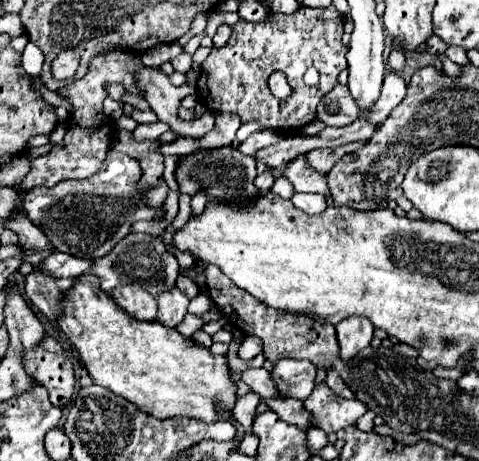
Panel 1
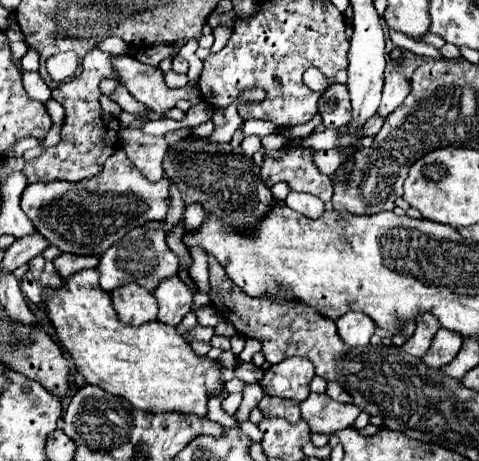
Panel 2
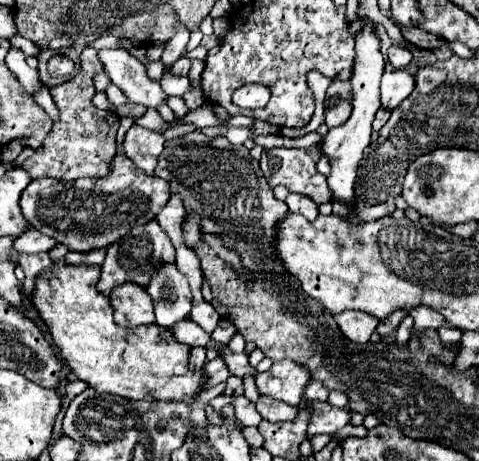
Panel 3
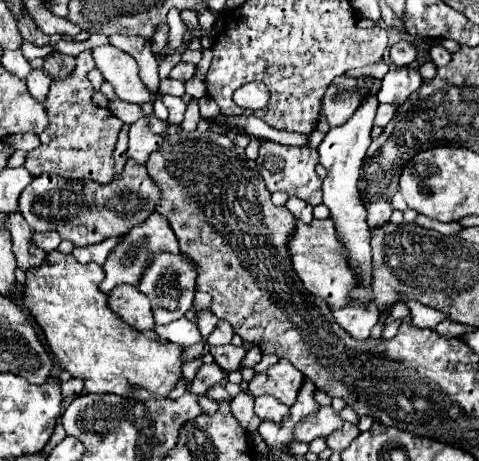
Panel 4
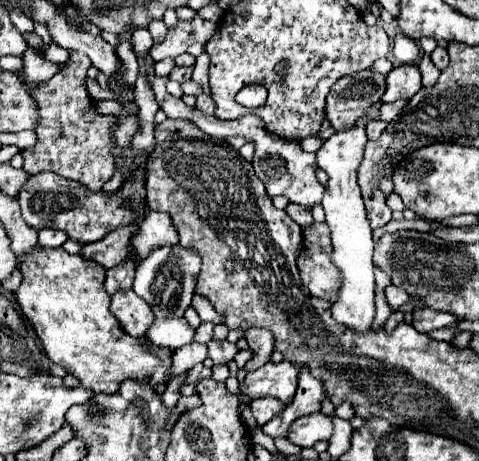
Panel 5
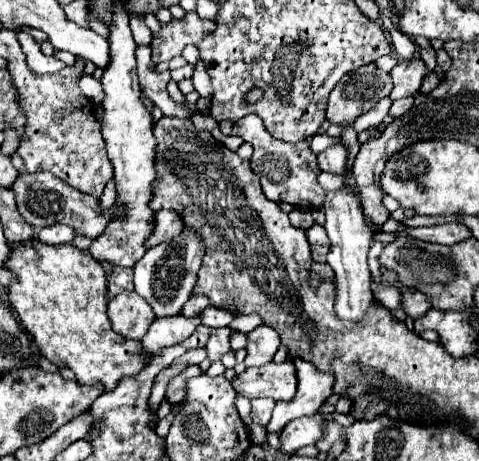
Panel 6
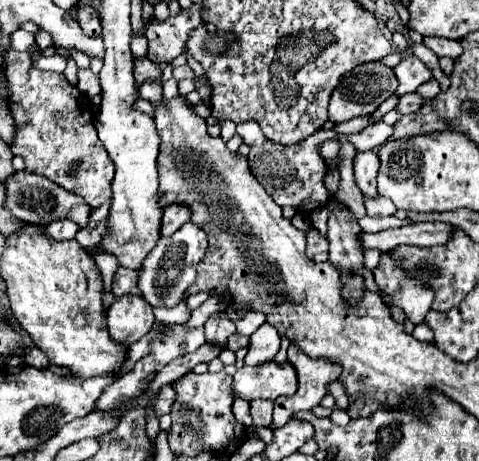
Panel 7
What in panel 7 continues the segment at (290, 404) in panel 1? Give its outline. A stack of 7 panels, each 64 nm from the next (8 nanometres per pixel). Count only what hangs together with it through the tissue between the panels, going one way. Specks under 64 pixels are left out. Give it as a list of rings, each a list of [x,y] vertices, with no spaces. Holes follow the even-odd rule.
[[[252,400],[250,402],[250,416],[256,426],[270,426],[272,424],[272,400]]]

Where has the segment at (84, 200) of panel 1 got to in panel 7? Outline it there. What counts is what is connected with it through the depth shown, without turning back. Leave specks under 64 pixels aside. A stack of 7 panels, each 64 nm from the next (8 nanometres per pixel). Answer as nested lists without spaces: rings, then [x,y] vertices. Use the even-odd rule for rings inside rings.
[[[22,170],[22,172],[14,172],[4,180],[4,188],[6,188],[6,210],[16,216],[22,222],[38,222],[38,224],[50,224],[52,220],[60,220],[60,218],[70,218],[74,220],[80,228],[84,228],[88,224],[90,218],[90,208],[84,204],[84,200],[80,200],[80,196],[60,188],[58,184],[50,182],[48,178]]]

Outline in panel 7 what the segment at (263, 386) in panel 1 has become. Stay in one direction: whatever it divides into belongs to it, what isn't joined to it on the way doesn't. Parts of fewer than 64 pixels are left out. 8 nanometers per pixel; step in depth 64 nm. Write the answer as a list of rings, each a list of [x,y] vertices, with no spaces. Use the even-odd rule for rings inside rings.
[[[214,312],[204,324],[204,328],[206,328],[206,340],[212,340],[212,344],[224,344],[226,338],[236,332],[236,326],[228,320],[224,312]]]

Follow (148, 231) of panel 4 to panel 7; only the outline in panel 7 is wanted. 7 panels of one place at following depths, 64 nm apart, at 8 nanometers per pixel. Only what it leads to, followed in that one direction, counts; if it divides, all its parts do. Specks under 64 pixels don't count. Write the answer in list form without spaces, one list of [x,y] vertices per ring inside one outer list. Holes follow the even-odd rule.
[[[170,204],[164,208],[164,218],[162,218],[162,236],[172,236],[182,224],[186,224],[192,216],[192,210],[182,204]],[[118,268],[116,278],[114,278],[114,286],[112,286],[112,294],[116,298],[126,296],[126,294],[142,296],[140,288],[138,288],[138,274],[132,270],[126,270],[126,268]]]

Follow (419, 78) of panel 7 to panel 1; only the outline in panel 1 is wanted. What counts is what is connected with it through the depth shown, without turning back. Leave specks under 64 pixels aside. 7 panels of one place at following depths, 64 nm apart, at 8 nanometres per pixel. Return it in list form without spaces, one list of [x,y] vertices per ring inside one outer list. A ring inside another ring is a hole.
[[[388,72],[384,78],[384,86],[382,86],[382,96],[380,100],[372,106],[372,112],[368,112],[368,120],[372,124],[382,124],[388,114],[404,100],[406,96],[406,82],[402,76]]]

